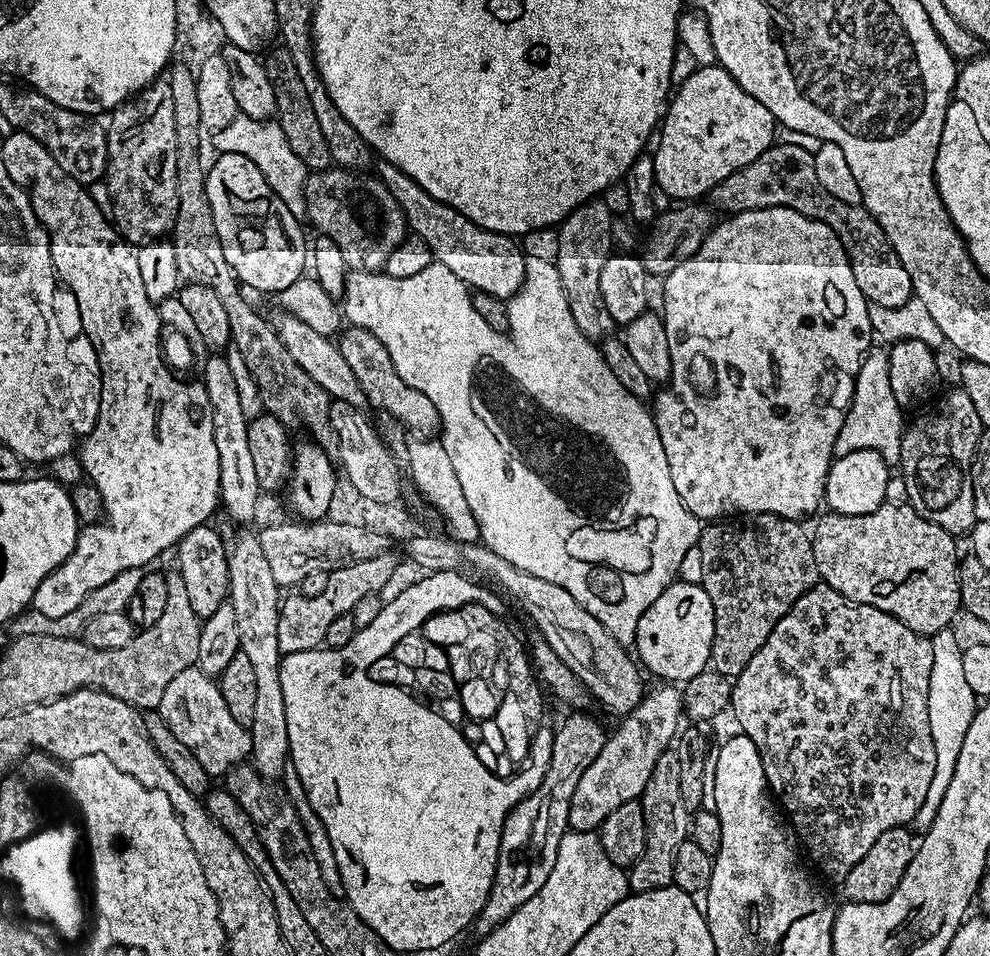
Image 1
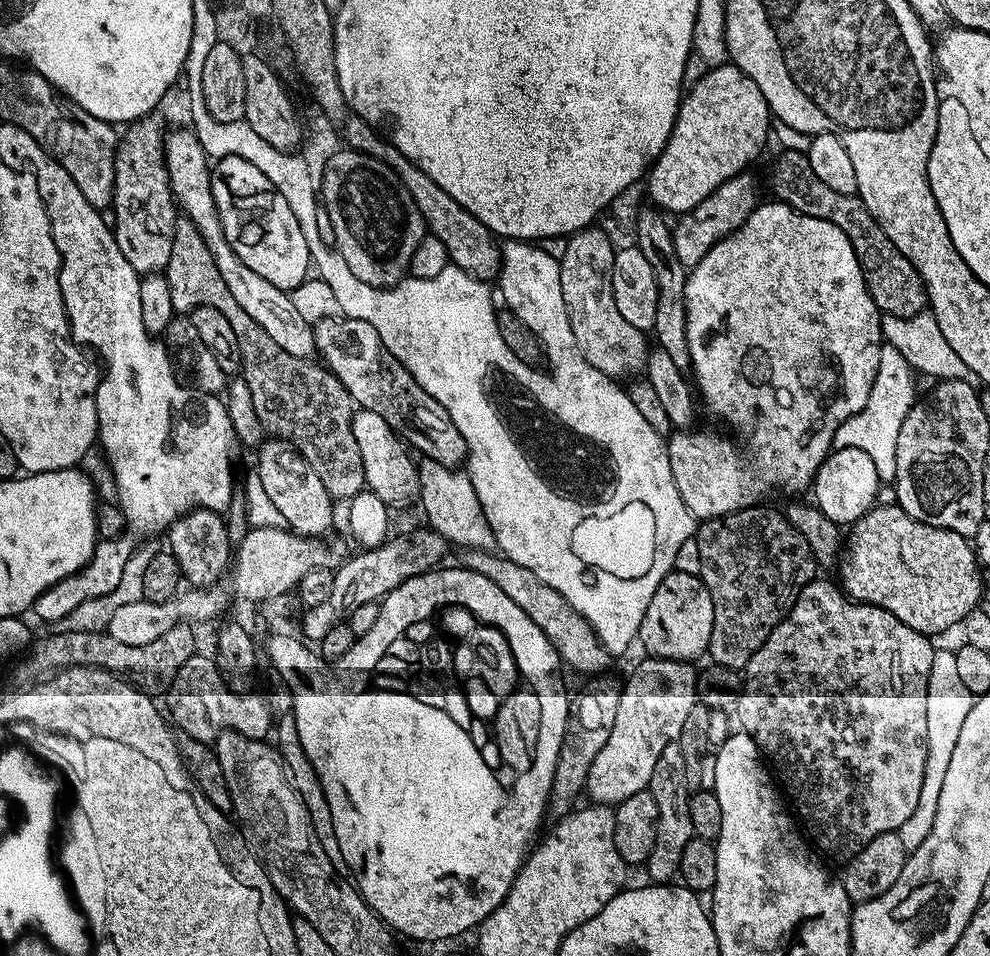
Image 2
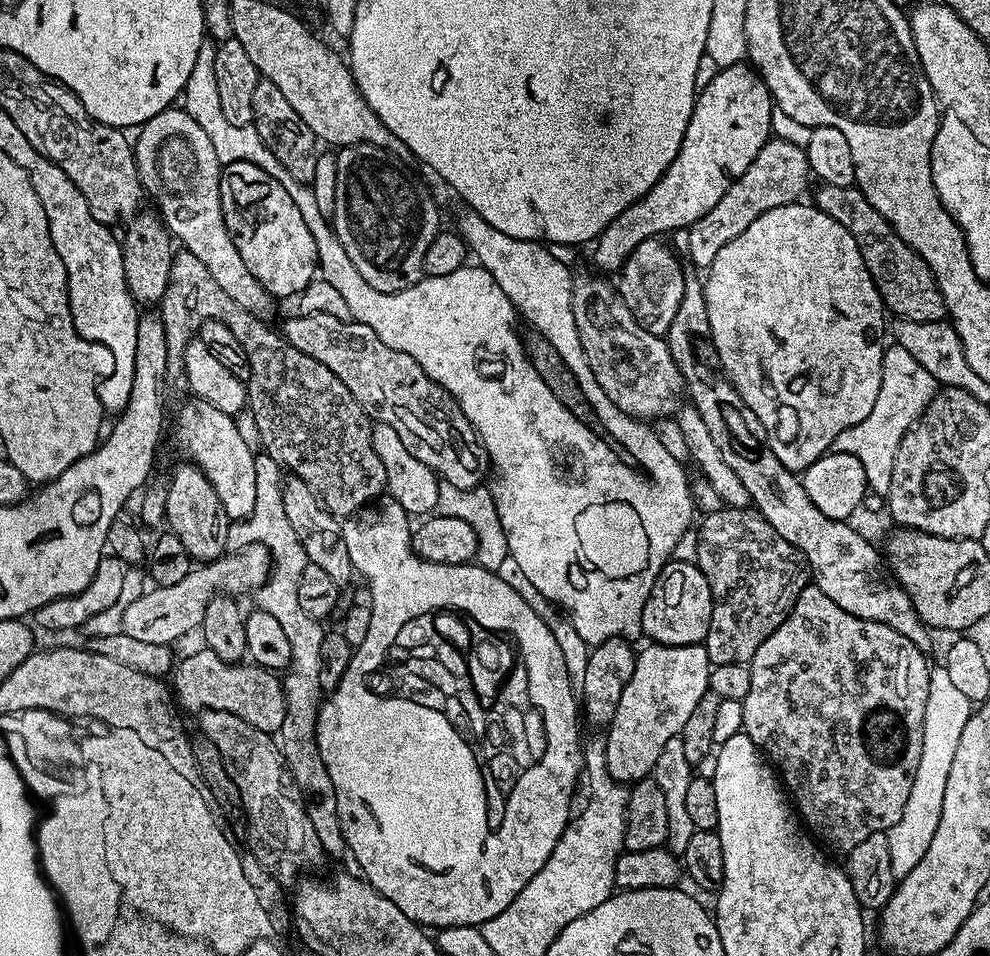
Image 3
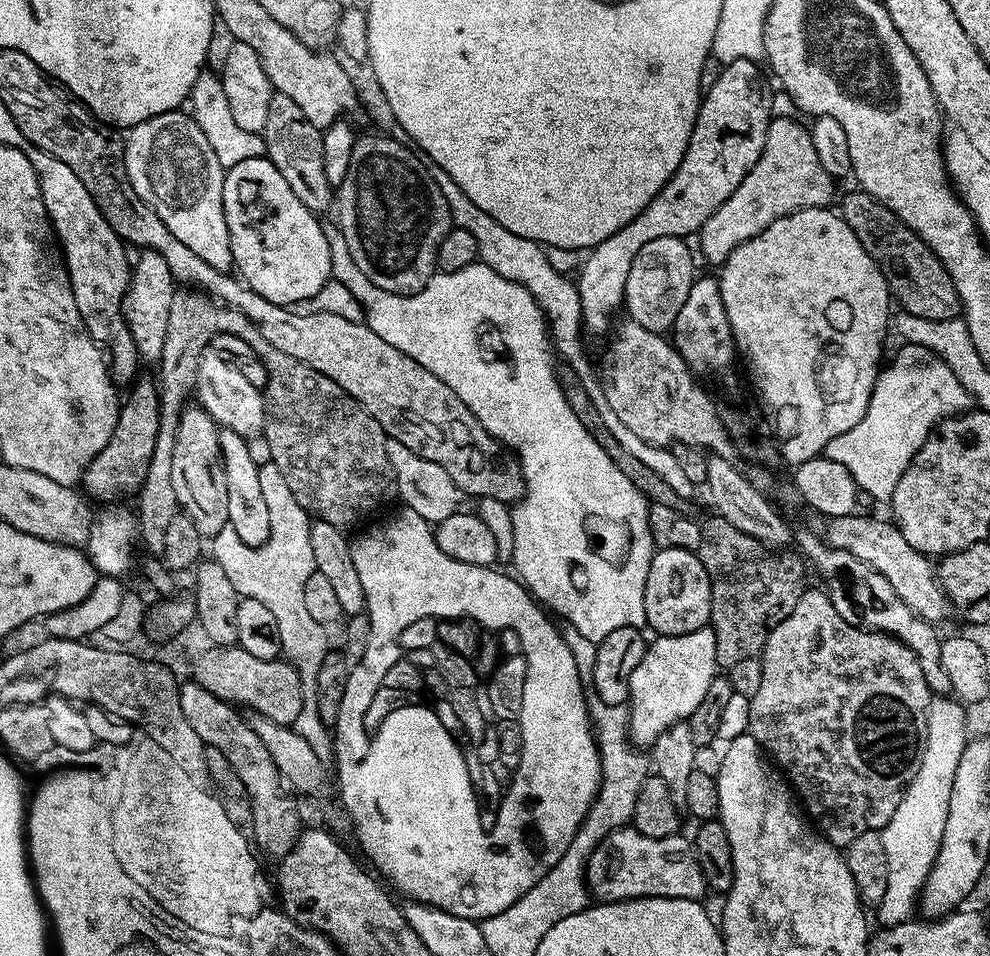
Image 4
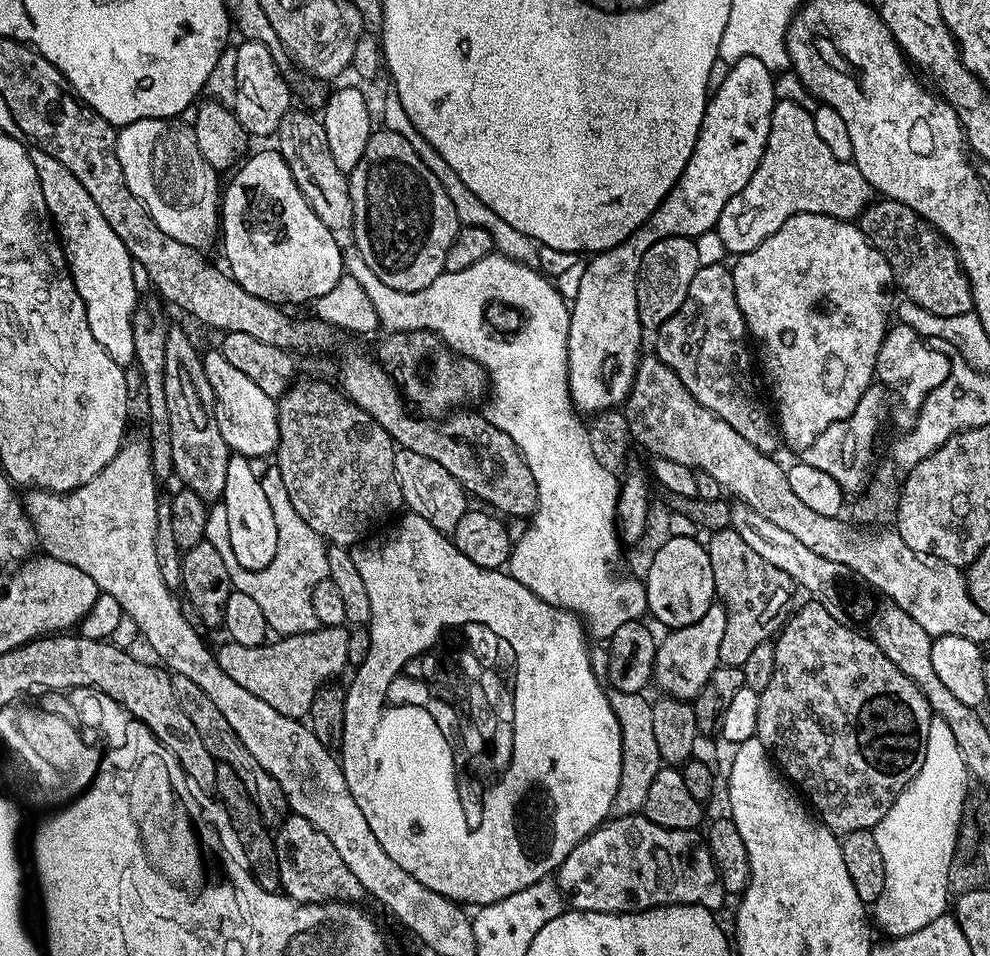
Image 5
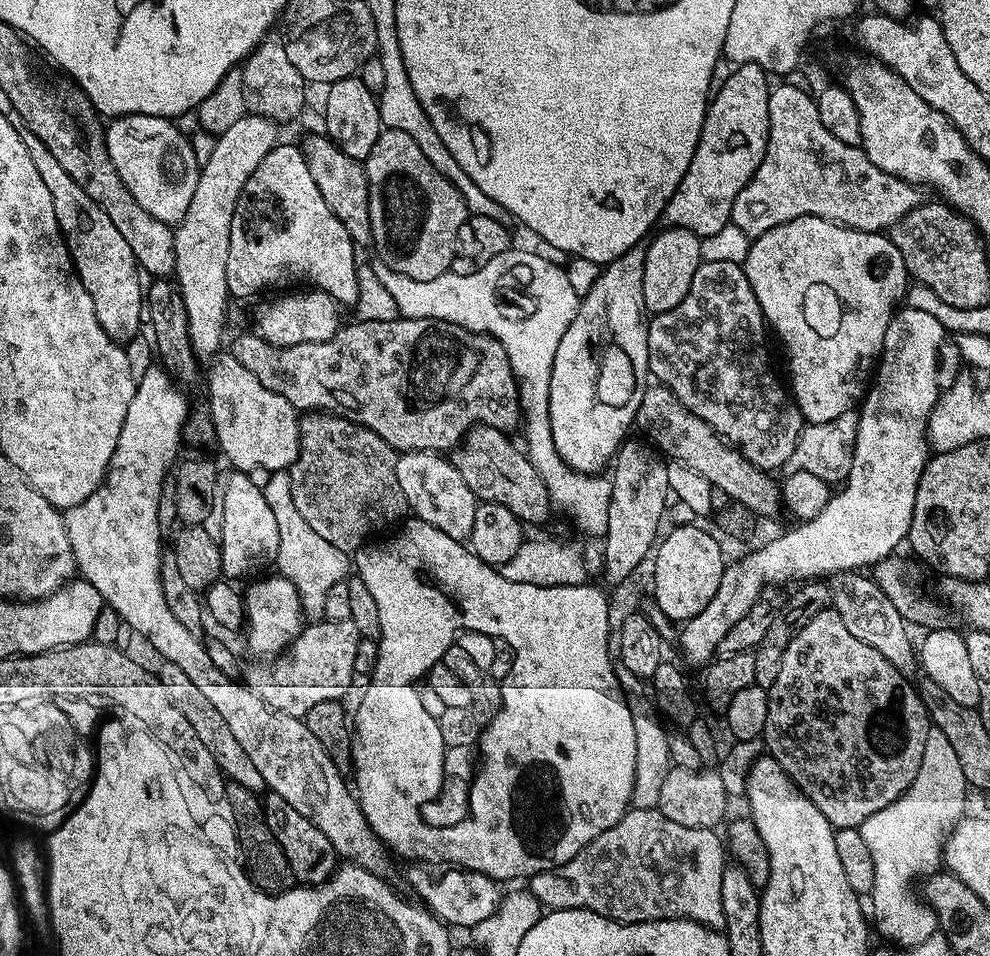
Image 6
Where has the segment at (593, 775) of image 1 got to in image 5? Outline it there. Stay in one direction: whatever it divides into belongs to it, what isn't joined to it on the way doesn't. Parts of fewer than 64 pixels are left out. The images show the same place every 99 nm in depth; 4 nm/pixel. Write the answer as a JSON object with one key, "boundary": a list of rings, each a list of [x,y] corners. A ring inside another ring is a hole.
{"boundary":[[[713,602],[710,610],[698,622],[690,626],[671,629],[665,640],[661,639],[656,646],[656,664],[652,668],[655,687],[660,687],[661,693],[679,700],[691,702],[706,686],[710,674],[719,665],[718,648],[721,645],[722,634],[726,627],[726,610],[723,603]]]}

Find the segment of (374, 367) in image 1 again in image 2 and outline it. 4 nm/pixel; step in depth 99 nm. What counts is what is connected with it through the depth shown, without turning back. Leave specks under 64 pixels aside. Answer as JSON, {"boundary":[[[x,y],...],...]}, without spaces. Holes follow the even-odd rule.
{"boundary":[[[341,314],[315,321],[312,333],[316,339],[319,359],[328,371],[336,375],[338,382],[346,386],[353,405],[374,410],[374,414],[386,418],[397,436],[417,453],[420,451],[421,457],[442,462],[442,466],[447,468],[456,468],[465,463],[468,447],[462,434],[458,434],[458,426],[454,426],[450,414],[446,414],[444,407],[430,398],[430,394],[426,394],[418,382],[414,382],[412,372],[406,370],[406,366],[398,362],[394,354],[390,354],[382,338],[378,338],[378,330],[374,330],[370,322]]]}

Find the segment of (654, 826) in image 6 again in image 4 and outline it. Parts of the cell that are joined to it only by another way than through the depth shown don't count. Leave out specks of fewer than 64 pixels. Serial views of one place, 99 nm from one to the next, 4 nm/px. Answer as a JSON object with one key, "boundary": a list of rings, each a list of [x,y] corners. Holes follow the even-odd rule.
{"boundary":[[[625,826],[611,832],[601,844],[590,854],[586,869],[588,891],[597,901],[613,904],[623,900],[638,898],[686,898],[700,900],[706,892],[702,866],[698,866],[696,850],[691,839],[684,834],[667,836],[666,838],[646,838],[636,828]]]}

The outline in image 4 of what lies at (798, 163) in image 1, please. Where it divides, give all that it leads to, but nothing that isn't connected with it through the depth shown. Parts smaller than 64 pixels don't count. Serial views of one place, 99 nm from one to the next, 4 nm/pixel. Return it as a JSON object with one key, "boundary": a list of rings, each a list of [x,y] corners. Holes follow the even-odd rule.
{"boundary":[[[855,191],[841,202],[839,211],[846,226],[850,226],[858,242],[862,242],[866,254],[870,254],[878,270],[882,270],[891,299],[895,303],[897,300],[903,311],[918,314],[918,318],[957,319],[962,312],[958,290],[954,290],[954,282],[934,250],[930,250],[930,246],[926,246],[926,242],[922,242],[922,238],[918,238],[918,234],[914,234],[914,230],[910,230],[910,226],[899,220],[885,204],[877,204],[868,192]]]}

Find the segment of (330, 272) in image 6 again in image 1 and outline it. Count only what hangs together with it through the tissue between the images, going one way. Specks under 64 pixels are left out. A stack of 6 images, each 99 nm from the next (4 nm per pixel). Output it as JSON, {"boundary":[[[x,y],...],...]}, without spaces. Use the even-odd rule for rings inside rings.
{"boundary":[[[221,152],[215,158],[204,181],[210,210],[214,210],[214,230],[222,242],[222,254],[226,254],[226,262],[230,262],[233,274],[245,289],[278,294],[306,272],[304,260],[306,264],[310,248],[306,242],[304,245],[301,221],[286,210],[282,198],[274,194],[270,182],[266,182],[262,170],[250,158],[229,152]]]}

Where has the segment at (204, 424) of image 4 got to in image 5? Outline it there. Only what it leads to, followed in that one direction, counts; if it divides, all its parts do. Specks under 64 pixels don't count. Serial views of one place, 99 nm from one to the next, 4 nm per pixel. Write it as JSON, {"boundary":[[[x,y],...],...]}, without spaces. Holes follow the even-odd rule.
{"boundary":[[[176,326],[166,334],[166,370],[164,397],[170,414],[170,446],[174,450],[174,476],[183,487],[194,490],[205,502],[223,497],[228,473],[230,449],[218,430],[214,390],[206,378],[204,356],[192,345],[192,340]]]}

